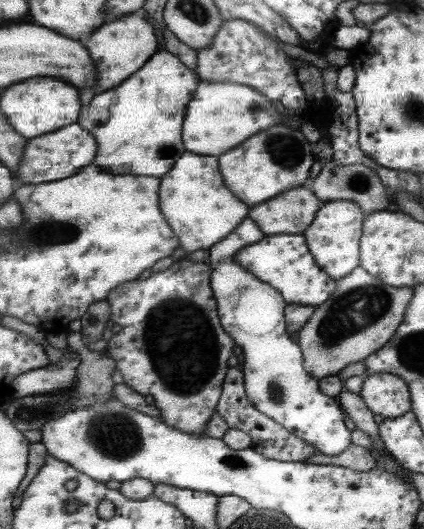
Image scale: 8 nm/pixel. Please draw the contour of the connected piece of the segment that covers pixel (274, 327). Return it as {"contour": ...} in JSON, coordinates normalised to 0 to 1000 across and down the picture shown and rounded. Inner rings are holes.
{"contour":[[[585,412],[547,450],[528,450],[514,465],[500,463],[488,490],[498,505],[498,546],[519,578],[519,601],[528,601],[528,624],[575,667],[571,701],[583,752],[604,775],[712,828],[750,858],[800,864],[825,847],[825,813],[811,802],[811,779],[802,783],[797,760],[752,737],[752,716],[717,692],[712,656],[684,639],[670,594],[677,565],[557,495],[554,480],[575,465],[620,454],[627,444],[618,439],[604,420]]]}

